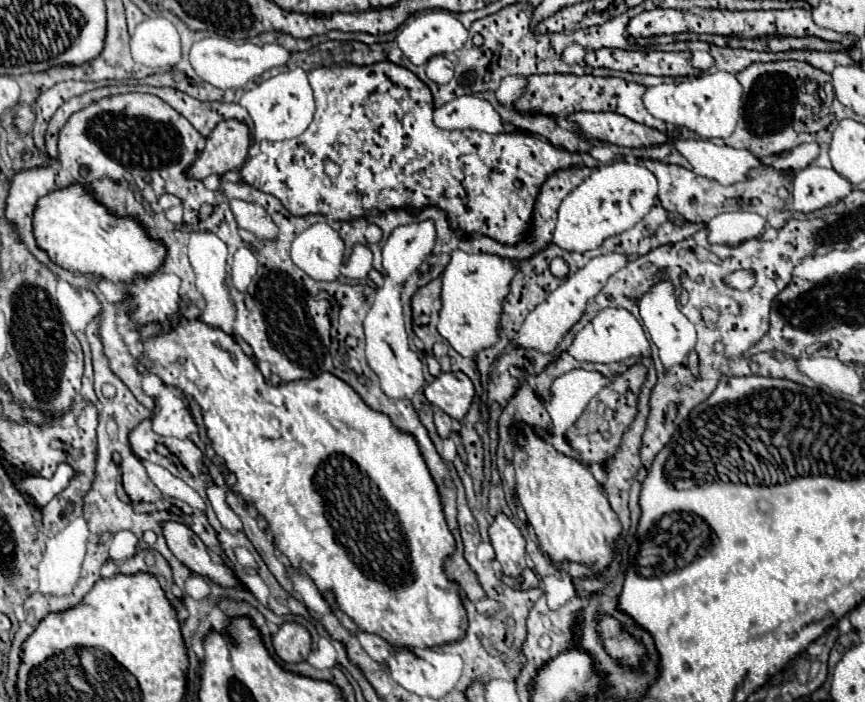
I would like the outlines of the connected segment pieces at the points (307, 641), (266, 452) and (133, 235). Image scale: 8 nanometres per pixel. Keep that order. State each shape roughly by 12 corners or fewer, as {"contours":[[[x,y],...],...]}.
{"contours":[[[286,621],[274,649],[286,663],[300,663],[312,649],[310,631]],[[182,319],[146,371],[274,543],[396,649],[464,637],[416,441]],[[82,185],[38,201],[34,237],[74,273],[132,283],[164,247]]]}

